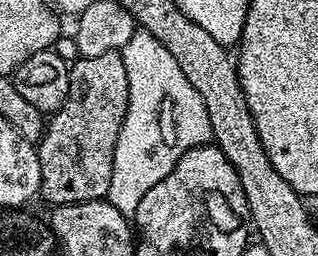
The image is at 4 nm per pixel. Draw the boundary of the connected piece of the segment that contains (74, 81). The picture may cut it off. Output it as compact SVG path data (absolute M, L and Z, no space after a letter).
M102 52L102 56L79 57L71 63L68 75L68 95L55 114L47 119L44 135L38 143L40 155L39 197L52 202L53 207L74 205L77 202L107 199L110 176L114 168L114 144L118 144L118 132L124 123L128 107L130 84L126 80L126 64L123 53Z

